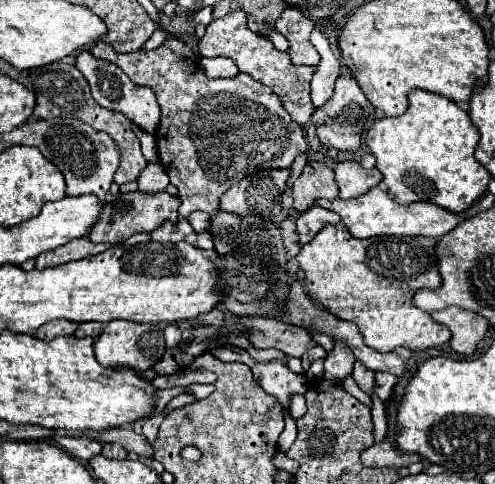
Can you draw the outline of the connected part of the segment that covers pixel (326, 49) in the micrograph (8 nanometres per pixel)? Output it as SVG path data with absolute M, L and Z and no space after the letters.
M315 32L311 42L321 56L321 62L317 64L317 72L315 72L315 76L310 83L311 100L313 100L315 108L319 108L333 94L335 82L337 82L339 72L341 72L341 62L335 58L329 40L323 38L323 34Z

